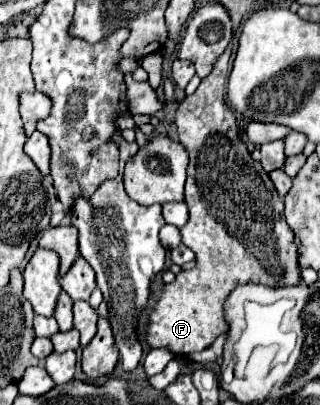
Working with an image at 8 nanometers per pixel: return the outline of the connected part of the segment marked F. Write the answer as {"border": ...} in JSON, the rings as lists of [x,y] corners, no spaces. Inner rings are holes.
{"border":[[[230,47],[220,55],[212,73],[202,79],[198,89],[188,95],[176,109],[176,127],[178,139],[190,153],[188,163],[188,179],[184,189],[184,203],[188,205],[190,219],[180,229],[182,243],[196,253],[196,267],[190,271],[180,271],[176,279],[164,285],[160,299],[156,301],[152,313],[148,315],[146,327],[146,343],[150,347],[166,347],[174,355],[190,355],[194,351],[204,351],[208,345],[214,343],[216,337],[228,331],[224,321],[222,305],[226,295],[232,287],[240,283],[264,283],[268,287],[284,287],[284,285],[298,285],[300,283],[300,269],[298,269],[298,253],[292,229],[284,221],[284,203],[276,193],[274,183],[270,181],[268,173],[262,169],[258,161],[252,159],[246,143],[238,139],[236,117],[232,109],[224,101],[224,87],[228,81],[228,61],[230,61]]]}

